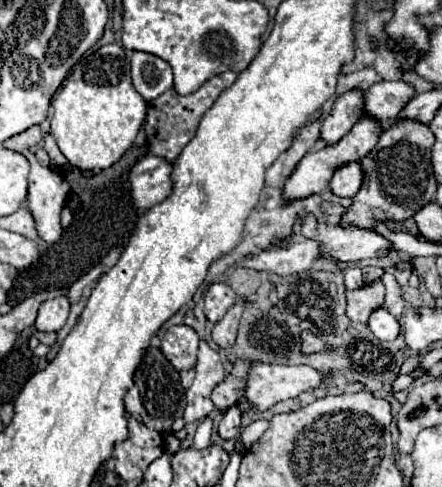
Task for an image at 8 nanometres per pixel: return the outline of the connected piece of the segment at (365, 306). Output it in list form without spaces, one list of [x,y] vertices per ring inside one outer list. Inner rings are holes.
[[[374,282],[374,284],[358,288],[354,292],[346,292],[346,300],[348,300],[346,312],[348,312],[350,320],[366,322],[370,312],[374,312],[374,308],[380,308],[384,302],[384,284]]]

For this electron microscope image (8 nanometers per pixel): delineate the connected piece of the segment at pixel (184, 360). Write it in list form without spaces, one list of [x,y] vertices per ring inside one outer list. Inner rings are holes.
[[[186,324],[172,326],[162,336],[162,352],[178,370],[190,370],[196,366],[198,334]]]

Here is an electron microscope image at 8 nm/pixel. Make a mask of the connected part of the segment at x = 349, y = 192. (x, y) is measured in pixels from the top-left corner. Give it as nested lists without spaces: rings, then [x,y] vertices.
[[[350,162],[338,168],[330,180],[330,188],[336,196],[356,196],[364,180],[364,170],[360,162]]]

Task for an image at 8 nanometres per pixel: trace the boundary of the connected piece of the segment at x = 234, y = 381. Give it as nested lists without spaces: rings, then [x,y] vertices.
[[[236,360],[234,368],[232,368],[232,374],[222,384],[218,384],[218,388],[214,388],[212,402],[216,404],[216,408],[228,410],[230,406],[234,406],[242,400],[244,388],[246,388],[248,366],[250,366],[248,360]]]

